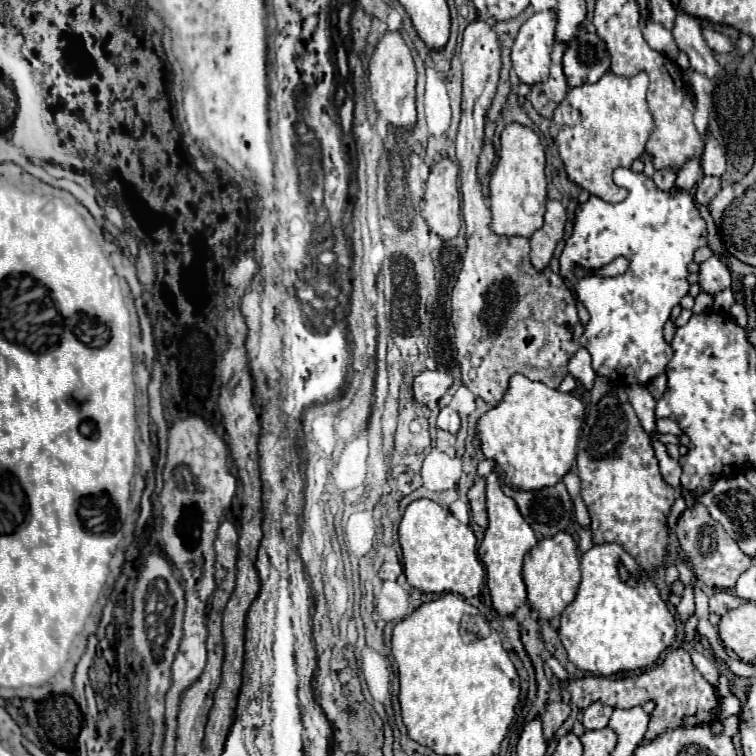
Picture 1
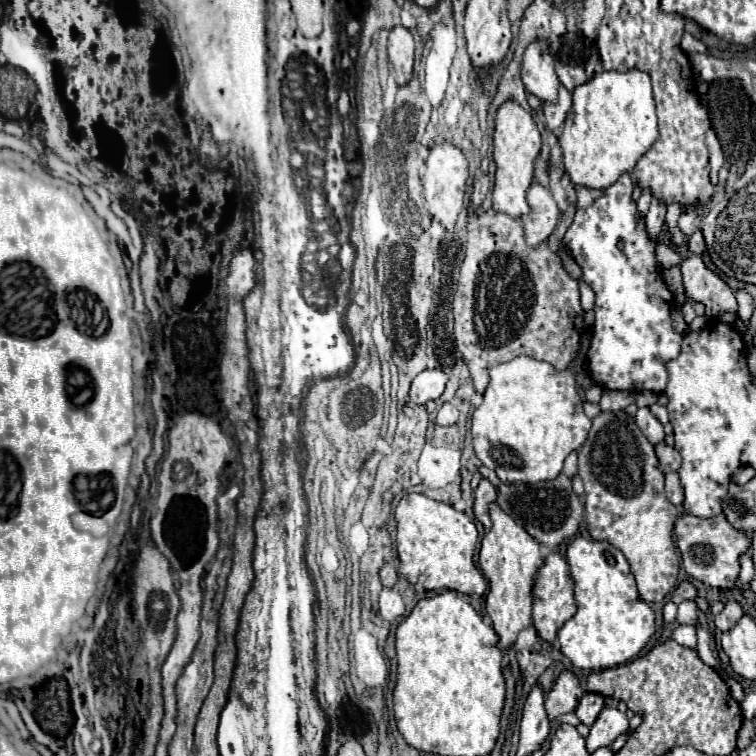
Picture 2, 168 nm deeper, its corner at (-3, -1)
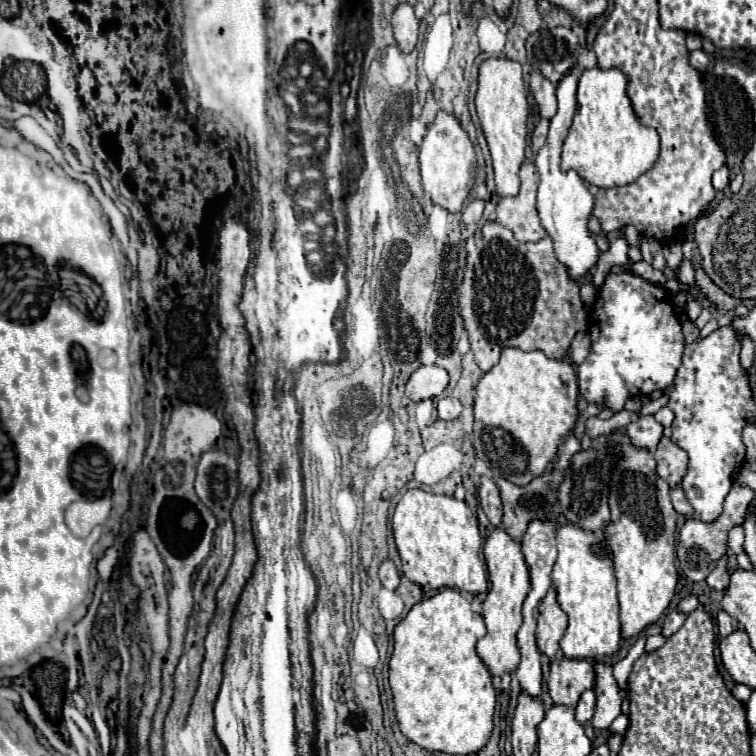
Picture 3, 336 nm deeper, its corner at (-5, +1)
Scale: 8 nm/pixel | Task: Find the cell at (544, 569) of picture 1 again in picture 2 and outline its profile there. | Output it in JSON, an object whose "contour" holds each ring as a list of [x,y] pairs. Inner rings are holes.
{"contour":[[[549,553],[543,567],[537,573],[537,581],[533,587],[533,627],[537,629],[539,639],[553,643],[557,637],[557,631],[565,625],[567,619],[571,619],[577,611],[575,599],[573,599],[573,579],[569,575],[569,565],[563,555]]]}

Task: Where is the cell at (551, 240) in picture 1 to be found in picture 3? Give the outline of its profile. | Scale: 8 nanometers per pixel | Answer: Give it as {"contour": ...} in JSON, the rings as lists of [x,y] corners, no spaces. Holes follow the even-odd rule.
{"contour":[[[525,161],[519,177],[521,177],[521,191],[517,197],[503,197],[499,201],[497,221],[509,227],[519,241],[539,241],[547,233],[541,227],[535,209],[535,197],[539,185],[539,175],[535,165]]]}

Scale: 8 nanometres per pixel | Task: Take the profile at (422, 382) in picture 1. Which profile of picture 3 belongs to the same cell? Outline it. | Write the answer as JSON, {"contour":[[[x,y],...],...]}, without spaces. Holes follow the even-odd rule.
{"contour":[[[423,365],[409,377],[405,395],[415,403],[423,399],[433,399],[445,391],[447,383],[449,383],[449,375],[445,369],[437,365]]]}

